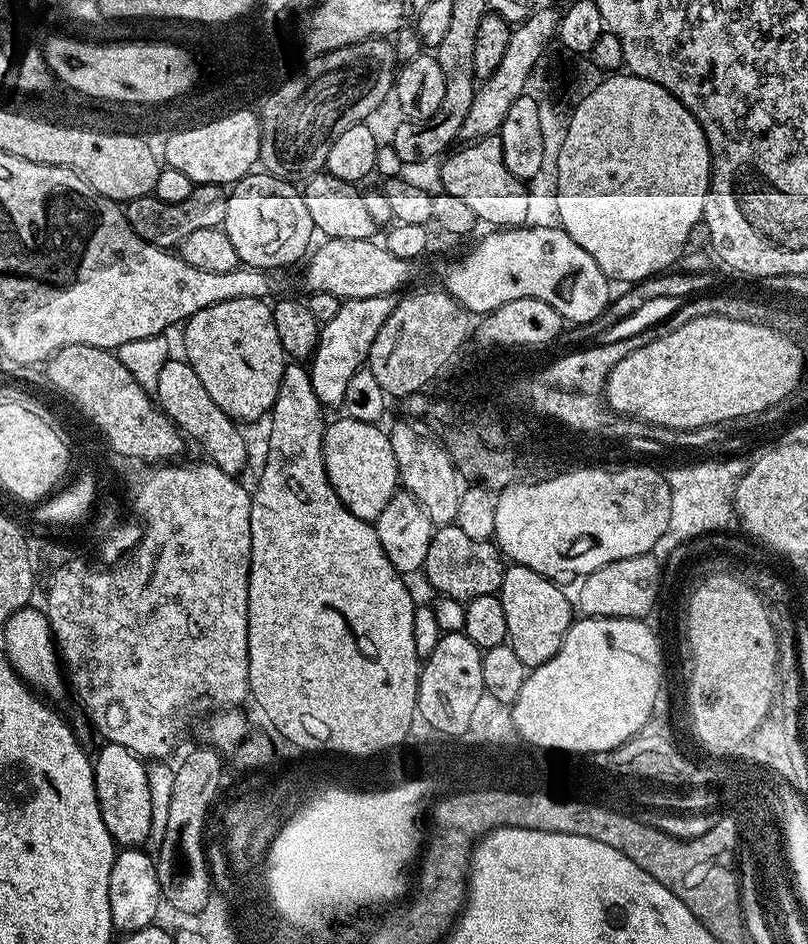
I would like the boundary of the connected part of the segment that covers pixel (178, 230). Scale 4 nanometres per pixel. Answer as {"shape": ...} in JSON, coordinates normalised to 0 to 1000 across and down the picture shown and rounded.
{"shape":[[[245,195],[239,198],[230,214],[200,214],[191,206],[157,213],[156,228],[163,246],[177,254],[199,261],[218,261],[224,254],[240,248],[240,244],[274,240],[280,231],[281,213],[282,203],[274,196]]]}

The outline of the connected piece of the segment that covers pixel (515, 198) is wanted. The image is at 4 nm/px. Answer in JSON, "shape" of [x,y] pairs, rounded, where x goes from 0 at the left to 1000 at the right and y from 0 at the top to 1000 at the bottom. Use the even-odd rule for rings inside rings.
{"shape":[[[618,143],[597,144],[593,148],[585,148],[575,151],[574,157],[566,161],[556,160],[548,166],[550,175],[545,178],[545,196],[543,198],[551,203],[562,206],[562,210],[572,210],[582,222],[587,222],[590,234],[599,233],[604,239],[644,239],[650,236],[653,229],[653,203],[650,192],[641,190],[631,180],[626,180],[626,167],[621,167],[621,150]]]}

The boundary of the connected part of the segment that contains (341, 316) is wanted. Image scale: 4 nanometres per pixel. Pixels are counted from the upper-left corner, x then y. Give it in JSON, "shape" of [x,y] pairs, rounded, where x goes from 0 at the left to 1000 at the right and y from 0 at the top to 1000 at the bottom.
{"shape":[[[489,313],[428,318],[422,321],[418,333],[413,333],[408,341],[399,344],[391,375],[384,382],[389,417],[394,417],[397,428],[407,433],[420,433],[425,429],[428,408],[433,400],[438,400],[443,391],[452,389],[458,367],[463,367],[468,350],[473,350],[478,337],[483,337],[483,333],[489,328],[490,319]]]}

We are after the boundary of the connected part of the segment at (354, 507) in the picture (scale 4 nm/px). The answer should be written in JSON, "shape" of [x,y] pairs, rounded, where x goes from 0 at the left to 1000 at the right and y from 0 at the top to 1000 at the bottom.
{"shape":[[[428,440],[420,444],[412,449],[410,446],[401,456],[401,497],[406,510],[433,544],[464,553],[495,513],[488,472],[483,472],[480,458],[470,449],[443,447]]]}

